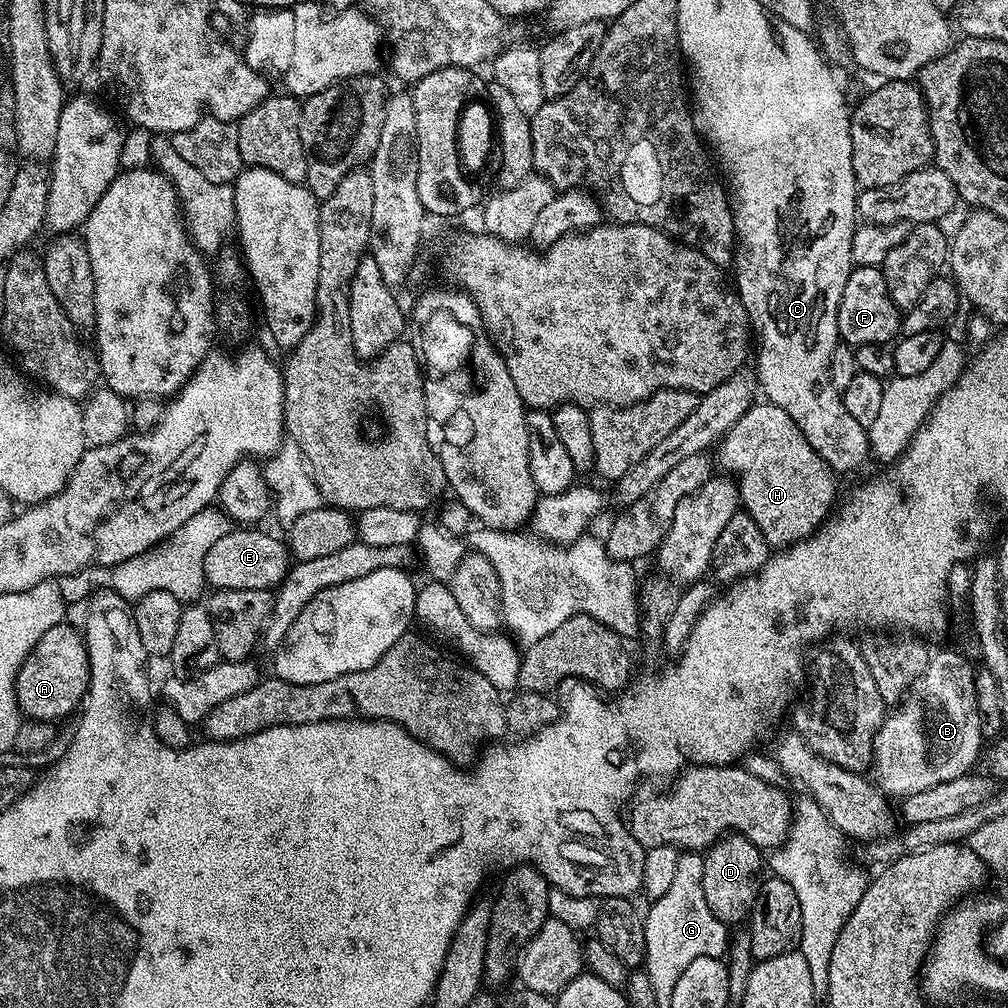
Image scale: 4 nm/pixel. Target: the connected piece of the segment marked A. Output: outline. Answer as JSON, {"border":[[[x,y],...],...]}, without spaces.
{"border":[[[67,622],[51,626],[50,630],[38,639],[37,645],[30,650],[29,656],[22,662],[21,669],[17,672],[17,704],[21,713],[28,720],[49,722],[57,722],[56,720],[70,715],[72,711],[75,713],[83,705],[88,695],[88,679],[91,673],[92,670],[88,666],[88,647],[84,644],[83,635]]]}

